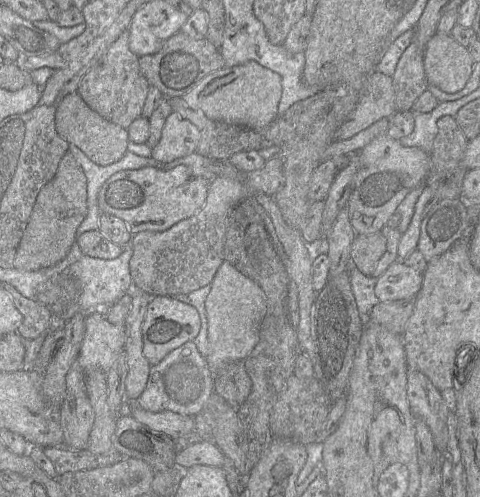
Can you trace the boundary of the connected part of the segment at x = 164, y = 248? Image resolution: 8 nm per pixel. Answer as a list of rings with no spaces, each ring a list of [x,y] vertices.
[[[276,157],[267,160],[260,170],[243,173],[241,179],[217,176],[211,181],[206,202],[198,213],[165,231],[135,233],[129,244],[133,285],[154,296],[187,294],[210,285],[224,262],[224,240],[231,211],[252,193],[274,196],[284,183],[283,166],[283,160]]]

